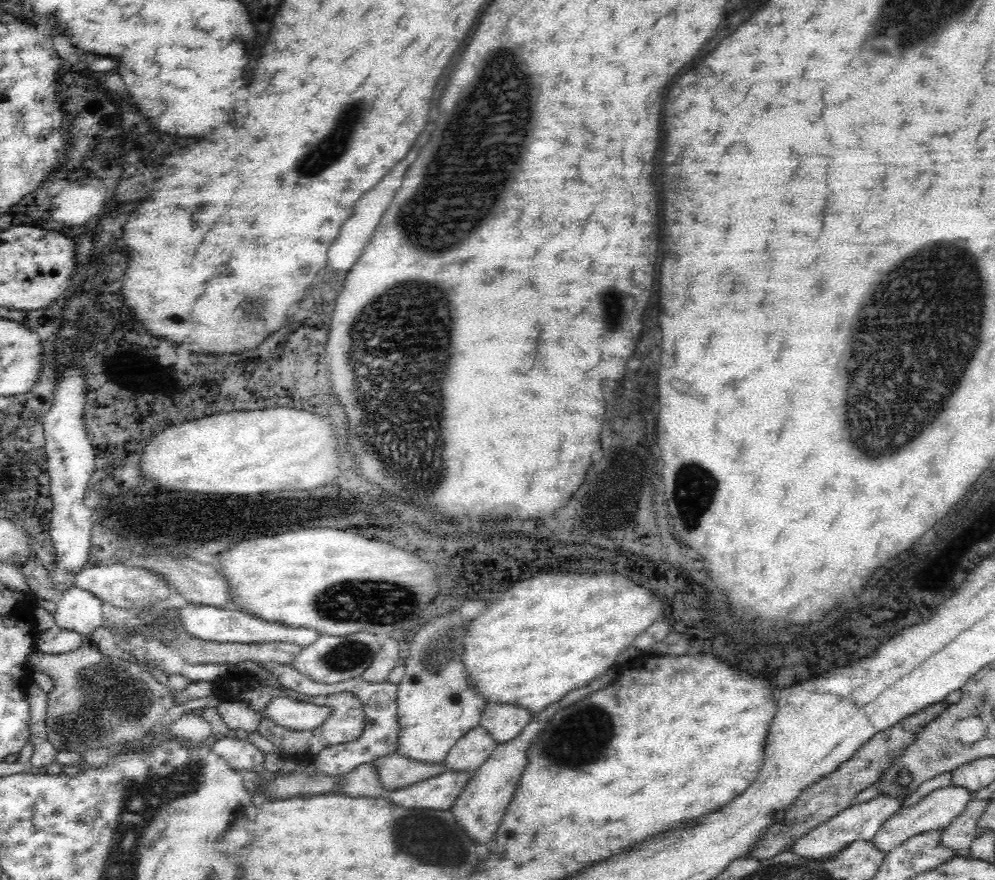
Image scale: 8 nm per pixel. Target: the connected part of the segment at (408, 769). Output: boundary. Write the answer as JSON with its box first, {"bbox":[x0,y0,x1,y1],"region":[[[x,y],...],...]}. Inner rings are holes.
{"bbox":[372,752,447,792],"region":[[[397,752],[372,760],[372,763],[387,792],[412,786],[447,771],[444,762],[439,765],[426,765]]]}

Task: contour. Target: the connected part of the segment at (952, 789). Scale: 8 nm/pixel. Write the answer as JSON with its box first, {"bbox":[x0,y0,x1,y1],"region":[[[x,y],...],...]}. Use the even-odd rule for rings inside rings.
{"bbox":[871,784,971,853],"region":[[[950,784],[937,788],[916,804],[900,809],[894,816],[886,820],[871,841],[876,848],[887,853],[892,848],[900,846],[902,841],[908,840],[916,834],[945,829],[966,808],[966,804],[971,799],[970,791],[964,786]]]}

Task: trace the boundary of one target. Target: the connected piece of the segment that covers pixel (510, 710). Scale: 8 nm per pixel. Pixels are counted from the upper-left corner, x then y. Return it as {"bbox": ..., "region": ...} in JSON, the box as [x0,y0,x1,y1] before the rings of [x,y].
{"bbox":[479,703,533,745],"region":[[[489,703],[479,725],[490,733],[498,745],[501,745],[516,738],[532,717],[533,713],[521,706]]]}

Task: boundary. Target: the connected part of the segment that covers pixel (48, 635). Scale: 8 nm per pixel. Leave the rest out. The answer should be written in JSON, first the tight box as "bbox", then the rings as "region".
{"bbox":[34,625,88,654],"region":[[[56,625],[54,628],[39,632],[34,648],[43,654],[68,654],[76,652],[86,642],[88,639],[84,639],[74,630],[66,630]]]}

